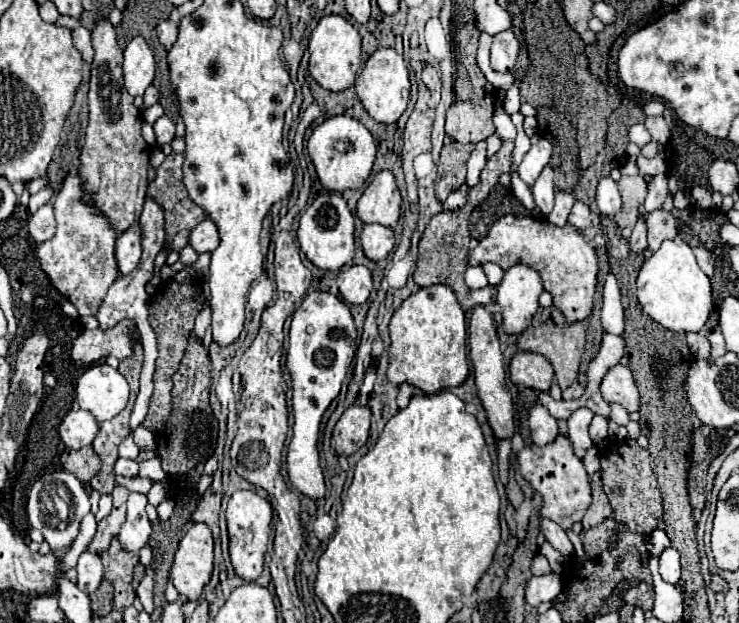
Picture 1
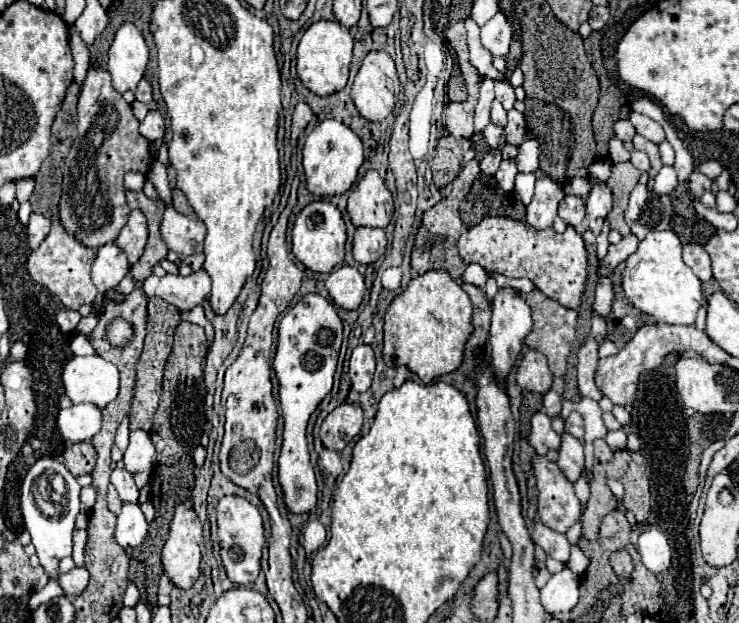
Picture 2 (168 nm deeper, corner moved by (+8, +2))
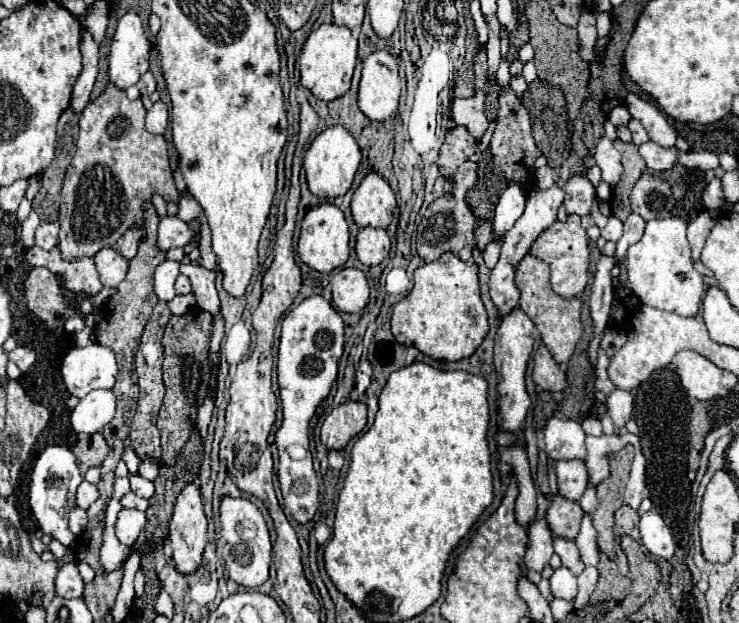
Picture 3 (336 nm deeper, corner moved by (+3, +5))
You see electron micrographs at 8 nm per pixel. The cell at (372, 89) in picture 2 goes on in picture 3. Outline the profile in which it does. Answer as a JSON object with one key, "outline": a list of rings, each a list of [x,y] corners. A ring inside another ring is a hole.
{"outline":[[[387,51],[371,53],[363,63],[359,83],[359,109],[371,121],[385,121],[395,113],[401,95],[399,65]]]}

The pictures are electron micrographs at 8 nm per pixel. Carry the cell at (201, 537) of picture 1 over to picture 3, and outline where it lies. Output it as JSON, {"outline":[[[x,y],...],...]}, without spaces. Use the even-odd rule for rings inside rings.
{"outline":[[[195,483],[187,485],[177,497],[169,523],[169,539],[175,569],[179,573],[193,573],[201,565],[203,549],[207,545],[207,519]]]}

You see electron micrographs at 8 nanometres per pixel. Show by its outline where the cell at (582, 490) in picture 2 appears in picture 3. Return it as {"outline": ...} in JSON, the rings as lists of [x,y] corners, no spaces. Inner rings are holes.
{"outline":[[[587,513],[581,521],[581,531],[575,537],[575,545],[581,553],[581,559],[585,565],[597,565],[599,563],[599,547],[597,547],[597,531],[593,529],[592,520]]]}

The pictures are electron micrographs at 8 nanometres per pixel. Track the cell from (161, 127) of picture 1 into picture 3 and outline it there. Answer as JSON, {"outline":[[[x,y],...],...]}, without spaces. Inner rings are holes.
{"outline":[[[163,101],[153,103],[153,107],[147,111],[147,123],[145,123],[147,131],[149,133],[165,133],[167,123],[169,123],[167,105]]]}

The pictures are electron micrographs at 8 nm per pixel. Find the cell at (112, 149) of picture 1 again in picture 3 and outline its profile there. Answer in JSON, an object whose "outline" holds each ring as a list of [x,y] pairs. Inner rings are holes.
{"outline":[[[113,83],[105,87],[105,91],[95,99],[89,101],[87,107],[81,113],[79,119],[79,139],[77,139],[77,151],[73,155],[71,167],[67,169],[63,191],[61,191],[61,211],[59,211],[59,247],[63,259],[75,259],[75,257],[93,257],[99,249],[111,247],[131,225],[143,223],[143,201],[149,201],[153,193],[163,195],[163,199],[169,199],[177,203],[179,191],[173,183],[171,165],[169,165],[169,153],[167,143],[163,135],[147,133],[145,129],[145,107],[141,105],[141,99],[127,99],[125,91],[117,89]]]}

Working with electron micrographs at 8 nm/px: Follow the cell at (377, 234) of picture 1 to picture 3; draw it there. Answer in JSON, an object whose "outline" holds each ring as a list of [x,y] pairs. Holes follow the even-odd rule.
{"outline":[[[375,227],[359,229],[355,253],[363,265],[379,265],[385,257],[389,257],[389,249],[391,241],[385,229],[375,229]]]}

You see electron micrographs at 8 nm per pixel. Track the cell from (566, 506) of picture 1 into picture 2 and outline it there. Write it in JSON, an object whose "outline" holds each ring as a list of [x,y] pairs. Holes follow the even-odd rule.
{"outline":[[[534,456],[532,466],[540,492],[538,516],[548,528],[564,534],[580,520],[580,500],[574,494],[574,486],[554,462],[546,460],[546,456]]]}

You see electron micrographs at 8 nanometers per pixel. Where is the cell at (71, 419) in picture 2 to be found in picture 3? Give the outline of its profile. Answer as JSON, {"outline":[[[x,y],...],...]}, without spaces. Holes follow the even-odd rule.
{"outline":[[[91,391],[87,397],[79,401],[79,405],[71,413],[71,425],[75,433],[93,435],[103,431],[103,427],[115,415],[115,395],[111,391]]]}

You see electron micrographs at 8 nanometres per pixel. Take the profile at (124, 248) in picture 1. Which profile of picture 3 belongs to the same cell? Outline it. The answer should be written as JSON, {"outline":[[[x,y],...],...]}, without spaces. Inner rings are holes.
{"outline":[[[111,247],[101,249],[95,255],[95,265],[101,275],[103,287],[119,287],[119,283],[125,279],[129,271],[129,261]]]}

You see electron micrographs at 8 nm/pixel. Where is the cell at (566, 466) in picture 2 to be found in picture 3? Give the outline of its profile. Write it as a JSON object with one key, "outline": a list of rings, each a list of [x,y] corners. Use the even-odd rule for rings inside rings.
{"outline":[[[569,459],[569,461],[557,461],[555,463],[555,473],[557,473],[557,483],[559,483],[559,493],[567,499],[579,501],[587,487],[587,465],[583,459]]]}

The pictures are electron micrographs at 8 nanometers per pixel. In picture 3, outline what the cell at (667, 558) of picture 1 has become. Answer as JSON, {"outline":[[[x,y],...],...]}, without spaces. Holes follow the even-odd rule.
{"outline":[[[657,513],[641,515],[639,529],[641,529],[641,541],[653,557],[657,557],[657,559],[673,557],[675,541],[673,541],[671,529],[665,525],[661,515],[657,515]]]}

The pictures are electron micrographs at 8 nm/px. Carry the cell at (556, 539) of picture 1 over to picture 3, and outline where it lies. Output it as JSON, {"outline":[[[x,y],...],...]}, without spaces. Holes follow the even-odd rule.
{"outline":[[[553,535],[553,547],[555,547],[555,553],[561,557],[561,563],[563,563],[571,573],[579,575],[579,573],[585,569],[583,561],[581,561],[581,555],[579,555],[579,551],[577,551],[577,545],[575,545],[573,541]]]}

